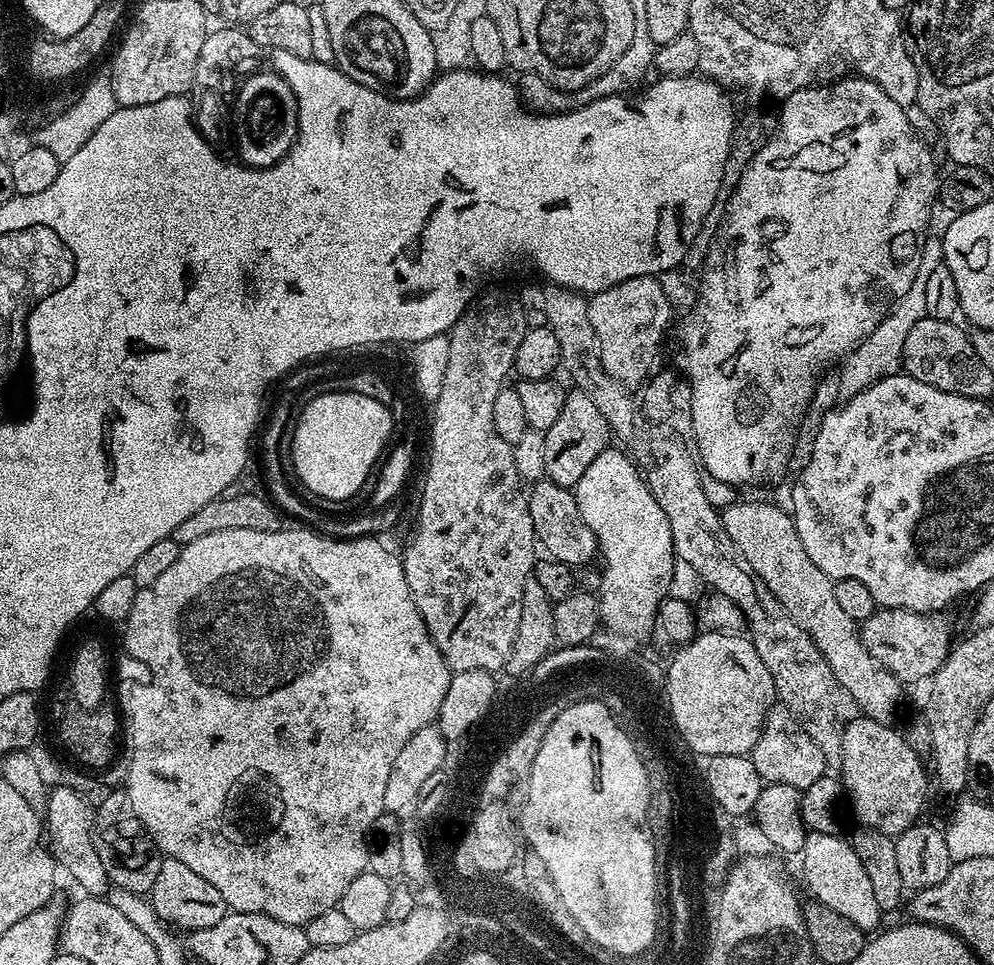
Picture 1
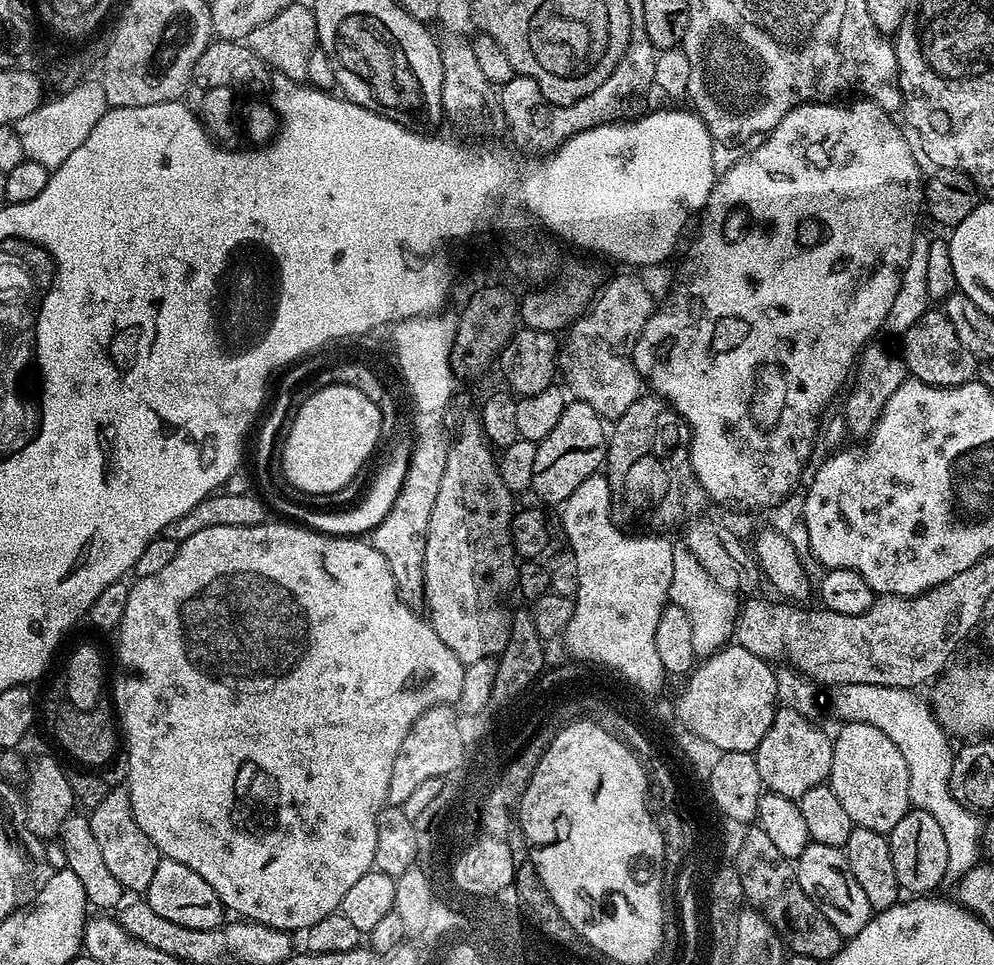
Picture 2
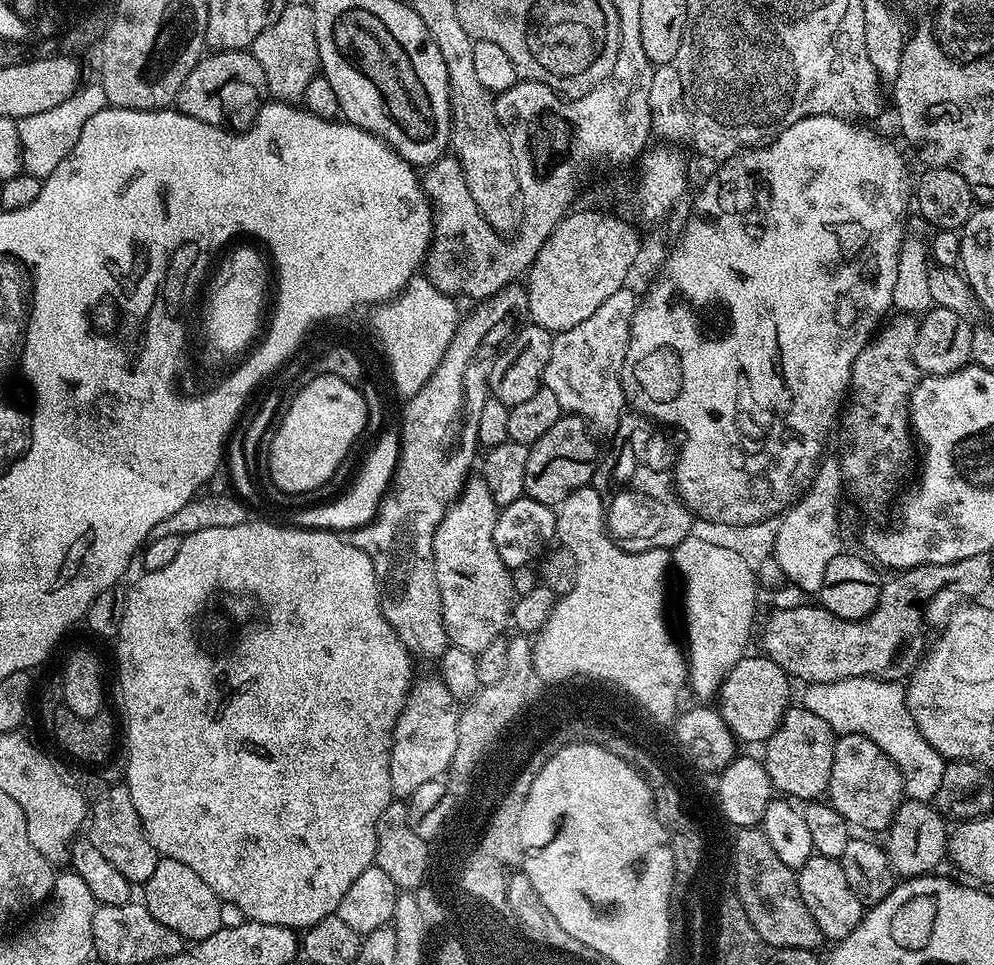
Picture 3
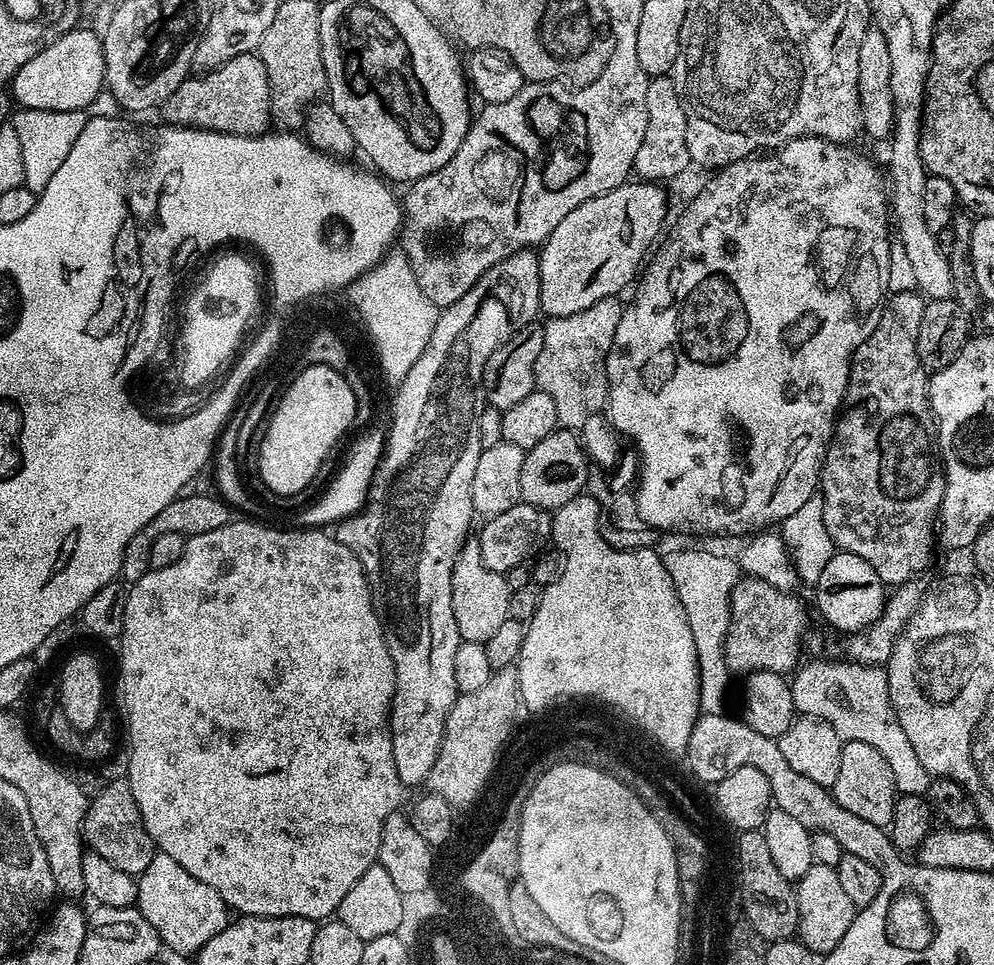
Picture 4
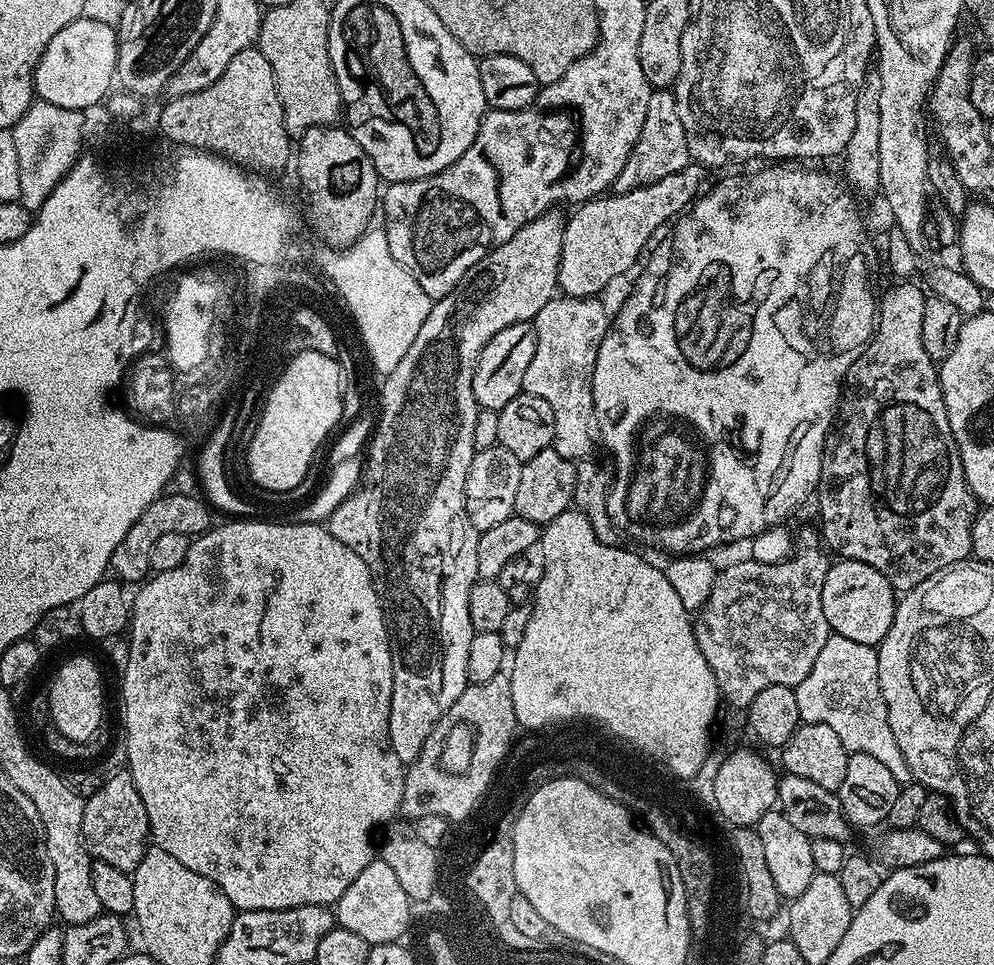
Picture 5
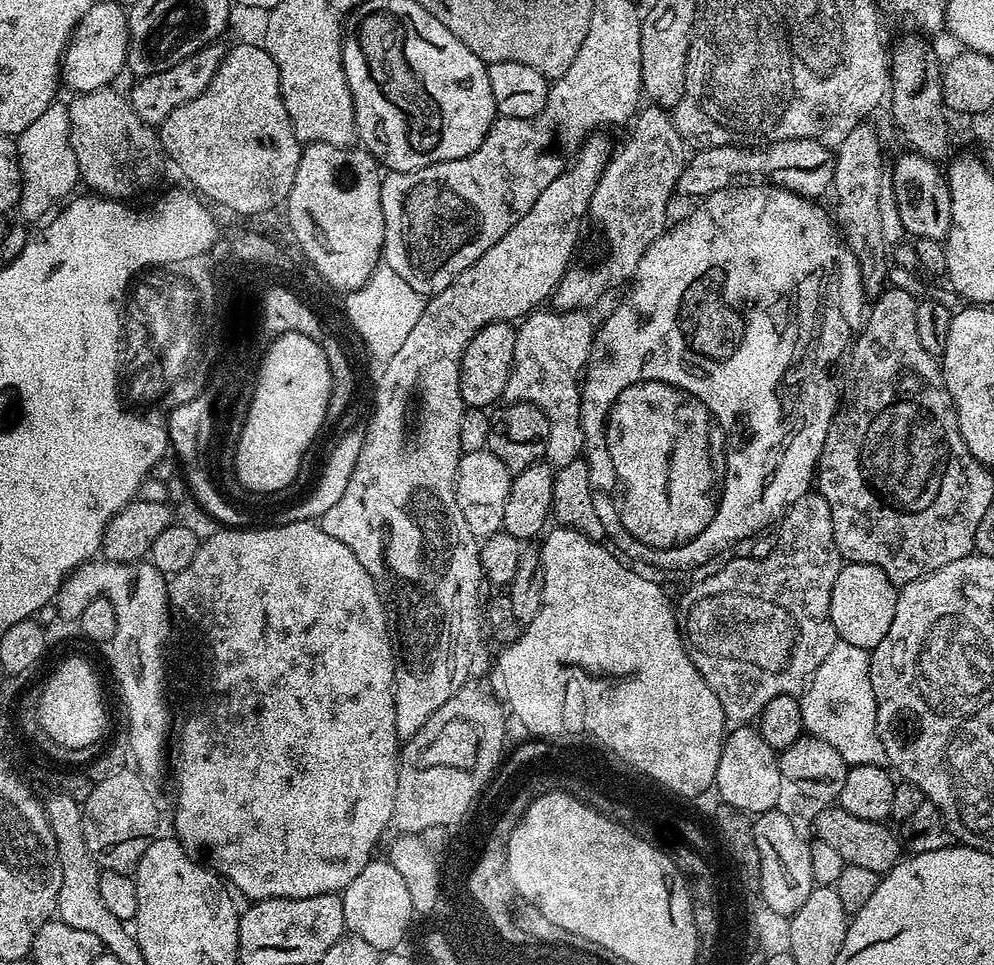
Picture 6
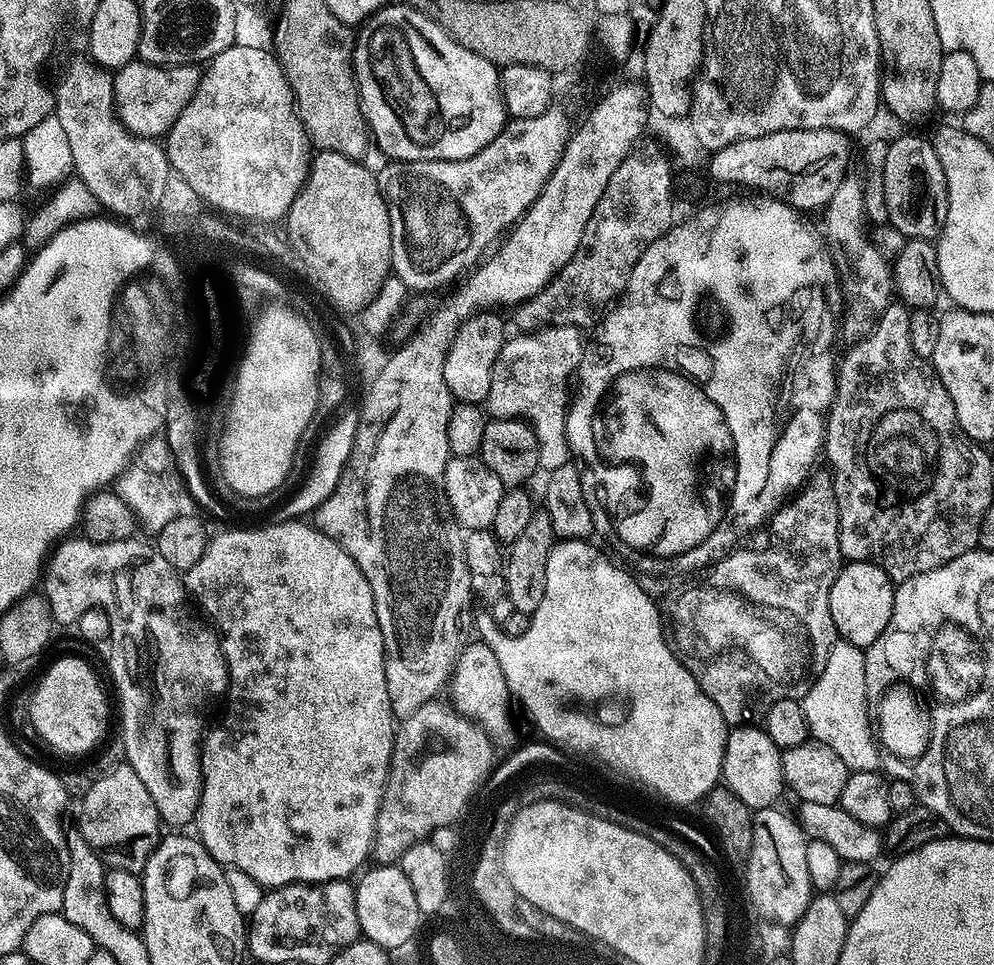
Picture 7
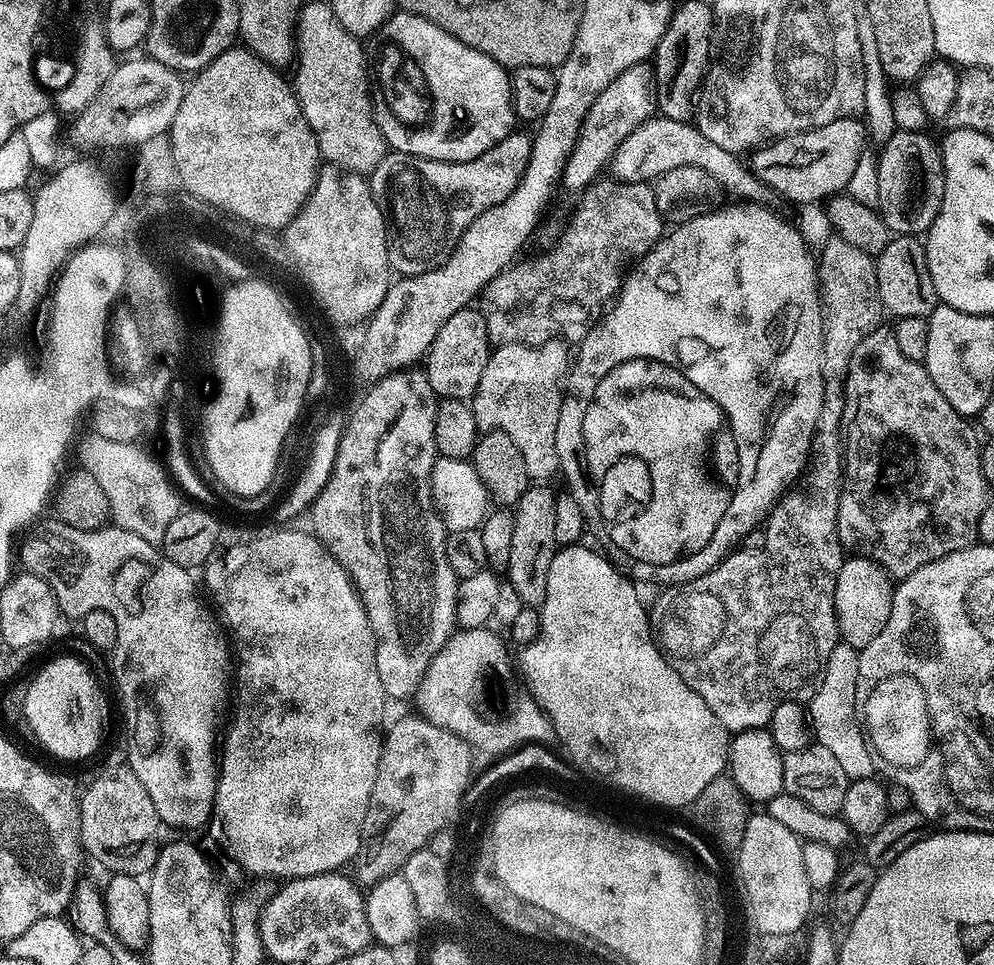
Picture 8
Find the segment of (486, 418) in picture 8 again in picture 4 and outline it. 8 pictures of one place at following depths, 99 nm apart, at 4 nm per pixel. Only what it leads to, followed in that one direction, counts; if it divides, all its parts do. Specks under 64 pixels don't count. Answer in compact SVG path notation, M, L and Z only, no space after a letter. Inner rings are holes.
M617 297L602 298L586 310L569 316L553 316L543 321L542 354L536 363L536 388L554 398L560 424L568 430L580 430L591 416L605 411L608 398L606 362L614 342L614 330L624 313Z

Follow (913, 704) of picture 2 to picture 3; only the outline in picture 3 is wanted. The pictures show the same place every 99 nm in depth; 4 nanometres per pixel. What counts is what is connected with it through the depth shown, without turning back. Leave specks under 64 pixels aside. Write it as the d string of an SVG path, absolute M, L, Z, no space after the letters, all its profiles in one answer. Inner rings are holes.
M863 676L862 678L846 678L838 682L809 684L803 690L805 691L804 700L802 700L803 707L818 714L818 718L822 718L822 722L826 722L826 726L830 726L833 732L840 736L858 734L862 738L870 738L870 742L874 742L874 746L878 746L878 750L882 750L882 754L886 754L886 758L890 758L890 762L898 766L907 799L935 801L938 785L942 783L942 770L946 761L942 754L938 754L938 750L934 750L934 746L930 746L930 742L926 742L926 738L922 738L914 718L910 718L906 688L903 683Z

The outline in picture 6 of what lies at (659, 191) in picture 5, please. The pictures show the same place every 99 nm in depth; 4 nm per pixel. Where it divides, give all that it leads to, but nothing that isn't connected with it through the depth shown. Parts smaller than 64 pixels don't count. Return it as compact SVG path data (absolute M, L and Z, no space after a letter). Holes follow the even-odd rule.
M779 140L763 146L727 144L717 148L700 148L687 157L682 174L676 183L676 192L684 196L703 198L733 183L732 176L763 178L777 188L789 188L800 196L820 198L832 187L836 157L827 143L819 140Z

